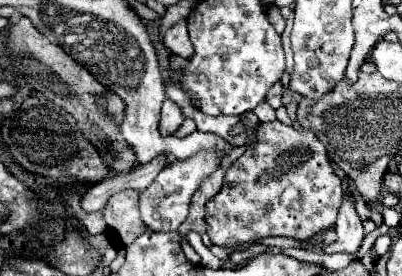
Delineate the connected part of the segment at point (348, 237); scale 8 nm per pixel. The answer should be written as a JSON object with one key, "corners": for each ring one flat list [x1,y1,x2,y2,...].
{"corners":[[345,192,345,202,339,208,339,218,335,222,335,234,337,240,333,244,329,244,325,248,327,254,337,254,337,252,345,252,355,256,361,242,363,242,363,224,361,218,355,210,355,200,351,196,351,192]]}

